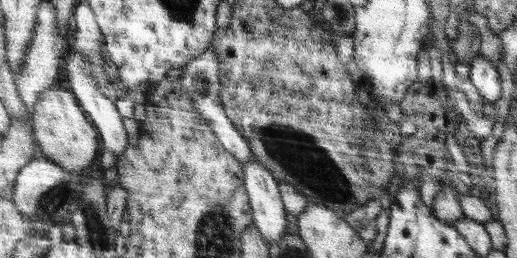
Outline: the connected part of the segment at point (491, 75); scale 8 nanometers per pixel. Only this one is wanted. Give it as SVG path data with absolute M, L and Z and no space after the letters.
M477 56L470 62L468 78L479 94L489 102L497 102L501 96L501 77L497 67L483 56Z

